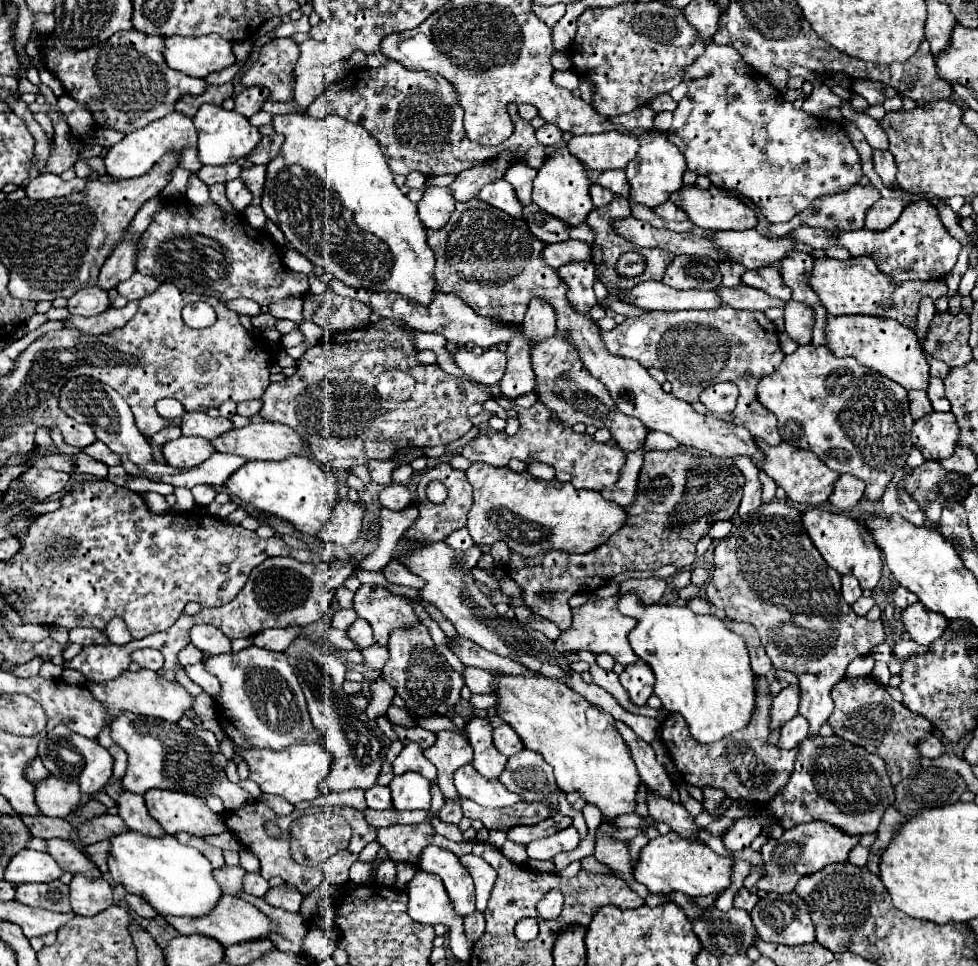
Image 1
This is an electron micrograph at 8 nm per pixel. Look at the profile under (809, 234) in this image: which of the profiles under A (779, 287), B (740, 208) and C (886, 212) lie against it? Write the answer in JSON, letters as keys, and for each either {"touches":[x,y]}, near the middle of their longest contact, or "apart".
{"A":"apart","B":"apart","C":{"touches":[889,227]}}

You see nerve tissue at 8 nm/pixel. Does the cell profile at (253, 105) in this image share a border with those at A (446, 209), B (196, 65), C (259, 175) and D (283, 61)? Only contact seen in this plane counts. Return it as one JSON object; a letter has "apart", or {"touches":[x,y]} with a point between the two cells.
{"A":"apart","B":"apart","C":"apart","D":{"touches":[260,87]}}

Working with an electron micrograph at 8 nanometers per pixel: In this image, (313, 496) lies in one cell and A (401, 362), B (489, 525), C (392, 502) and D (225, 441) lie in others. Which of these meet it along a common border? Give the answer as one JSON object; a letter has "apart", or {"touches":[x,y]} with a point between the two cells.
{"A":{"touches":[319,463]},"B":"apart","C":"apart","D":{"touches":[276,460]}}

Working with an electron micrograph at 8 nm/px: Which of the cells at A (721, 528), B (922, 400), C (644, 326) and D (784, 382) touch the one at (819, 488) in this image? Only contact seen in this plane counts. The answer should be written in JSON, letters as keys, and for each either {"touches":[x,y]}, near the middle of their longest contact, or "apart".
{"A":"apart","B":"apart","C":{"touches":[767,443]},"D":{"touches":[812,453]}}

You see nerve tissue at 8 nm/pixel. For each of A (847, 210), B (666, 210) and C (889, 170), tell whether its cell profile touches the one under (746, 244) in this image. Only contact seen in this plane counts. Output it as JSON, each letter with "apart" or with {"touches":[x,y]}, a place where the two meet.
{"A":{"touches":[781,235]},"B":"apart","C":"apart"}

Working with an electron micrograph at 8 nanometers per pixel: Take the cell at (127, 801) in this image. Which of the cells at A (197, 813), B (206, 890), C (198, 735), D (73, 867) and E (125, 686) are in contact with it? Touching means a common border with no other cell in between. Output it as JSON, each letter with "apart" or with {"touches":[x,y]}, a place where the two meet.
{"A":{"touches":[152,816]},"B":{"touches":[146,835]},"C":{"touches":[128,790]},"D":"apart","E":"apart"}

